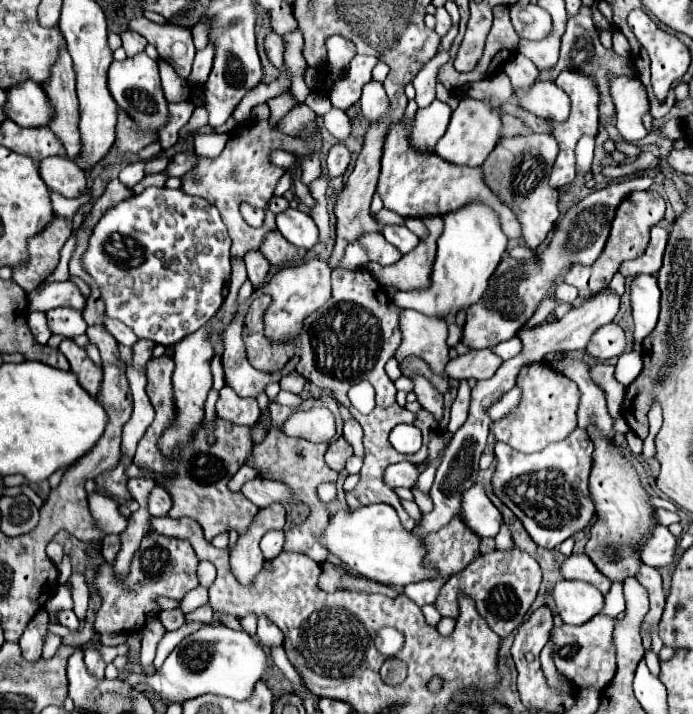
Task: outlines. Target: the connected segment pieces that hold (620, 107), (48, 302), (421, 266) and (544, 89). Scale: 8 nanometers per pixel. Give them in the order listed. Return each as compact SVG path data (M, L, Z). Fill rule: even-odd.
M616 78L610 86L618 112L616 128L620 138L634 144L648 134L642 122L642 114L648 108L646 90L638 78Z
M70 280L38 286L32 292L28 292L28 310L32 312L48 312L54 308L64 308L64 306L74 310L84 310L86 302L88 298Z
M428 216L422 220L428 236L420 240L420 244L402 256L402 260L390 268L380 266L376 262L370 262L366 268L374 274L376 280L380 280L382 286L396 286L400 290L410 290L418 286L430 284L430 272L432 262L436 256L436 240L442 234L442 218L440 216Z
M538 80L528 88L528 92L516 92L516 102L520 108L548 120L566 120L570 114L570 100L554 82Z

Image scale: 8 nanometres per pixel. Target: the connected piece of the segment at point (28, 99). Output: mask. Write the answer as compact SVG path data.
M24 80L8 88L8 104L4 104L4 114L24 128L48 126L52 108L40 84Z

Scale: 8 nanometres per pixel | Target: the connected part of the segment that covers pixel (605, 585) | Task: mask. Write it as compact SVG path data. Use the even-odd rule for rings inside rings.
M572 554L560 564L560 574L568 580L582 580L594 584L602 594L608 594L612 582L604 576L600 576L600 570L596 572L596 566L586 554Z

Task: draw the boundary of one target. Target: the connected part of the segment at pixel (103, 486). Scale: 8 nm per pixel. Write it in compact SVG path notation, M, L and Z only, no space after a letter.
M122 456L122 458L120 458L120 464L118 464L112 472L108 472L108 476L96 478L98 488L100 488L102 492L110 492L110 494L112 494L114 498L118 498L120 502L122 502L122 500L130 500L132 496L130 496L128 490L126 490L126 480L128 480L128 476L124 474L124 466L128 466L130 462L132 462L130 458Z

